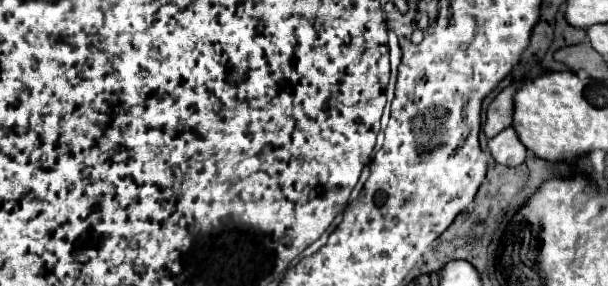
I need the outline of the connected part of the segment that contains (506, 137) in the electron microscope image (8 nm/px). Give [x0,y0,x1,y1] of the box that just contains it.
[488,127,528,167]

